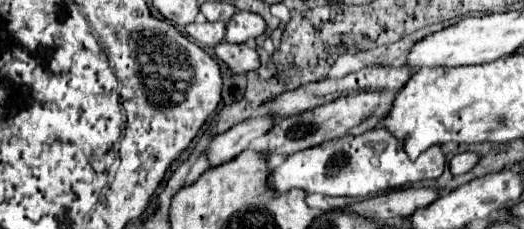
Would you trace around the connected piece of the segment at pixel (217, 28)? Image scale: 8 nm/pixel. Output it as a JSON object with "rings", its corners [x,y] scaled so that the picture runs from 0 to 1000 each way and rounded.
{"rings":[[[387,96],[387,105],[361,105],[349,122],[357,157],[365,157],[372,183],[380,183],[387,210],[403,218],[410,210],[426,157],[429,157],[429,96]]]}

